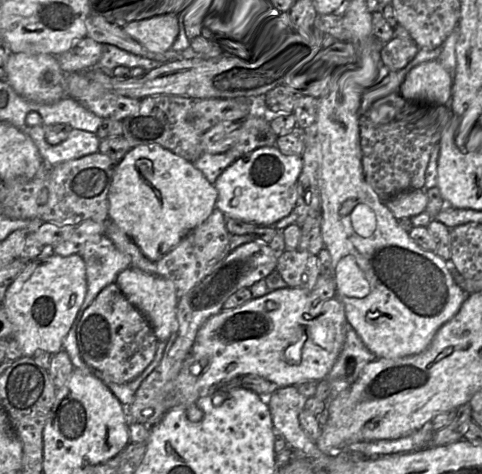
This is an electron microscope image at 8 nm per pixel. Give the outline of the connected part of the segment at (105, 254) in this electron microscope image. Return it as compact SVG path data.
M102 235L96 242L86 243L80 255L85 262L87 280L87 293L81 305L83 306L82 310L80 311L82 312L82 317L84 311L95 300L100 291L109 284L115 283L118 274L132 265L131 258L119 251L106 235Z

